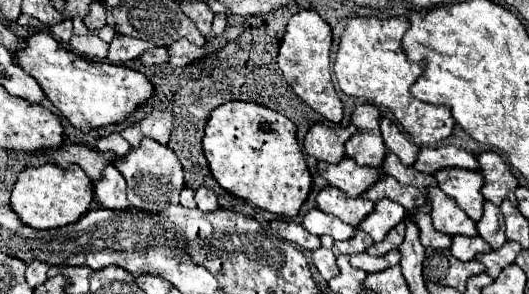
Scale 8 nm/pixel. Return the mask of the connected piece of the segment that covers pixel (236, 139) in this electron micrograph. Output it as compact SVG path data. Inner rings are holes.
M230 101L212 111L202 147L220 187L264 211L282 217L298 215L310 193L312 177L296 141L296 125L290 119L258 103Z

